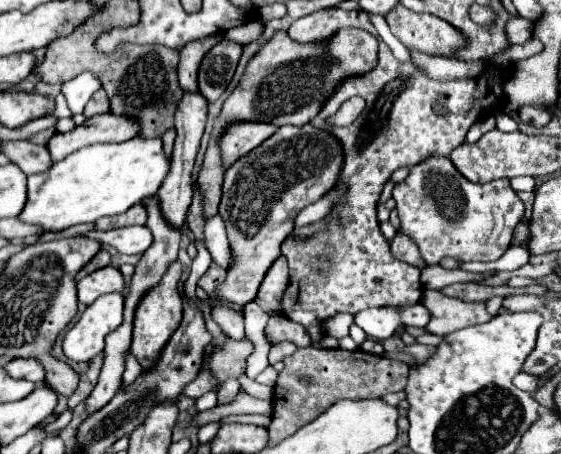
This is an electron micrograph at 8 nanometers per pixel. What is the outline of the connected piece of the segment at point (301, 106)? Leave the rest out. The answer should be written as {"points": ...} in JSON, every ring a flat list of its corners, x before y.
{"points":[[342,28,326,44,298,44,288,36,286,30,276,30,274,36,246,64,246,70,238,86,226,98,222,114,214,124,204,166,198,176,204,194,204,216,206,218,214,216,220,204,224,170,220,162,218,138,224,132,226,124,234,120,256,120,256,122,272,122,276,126,286,124,302,126,320,112,324,100,332,94,332,90,342,78,352,74,366,74,368,70,372,70,378,60,376,54,378,40,372,34,358,28]]}

